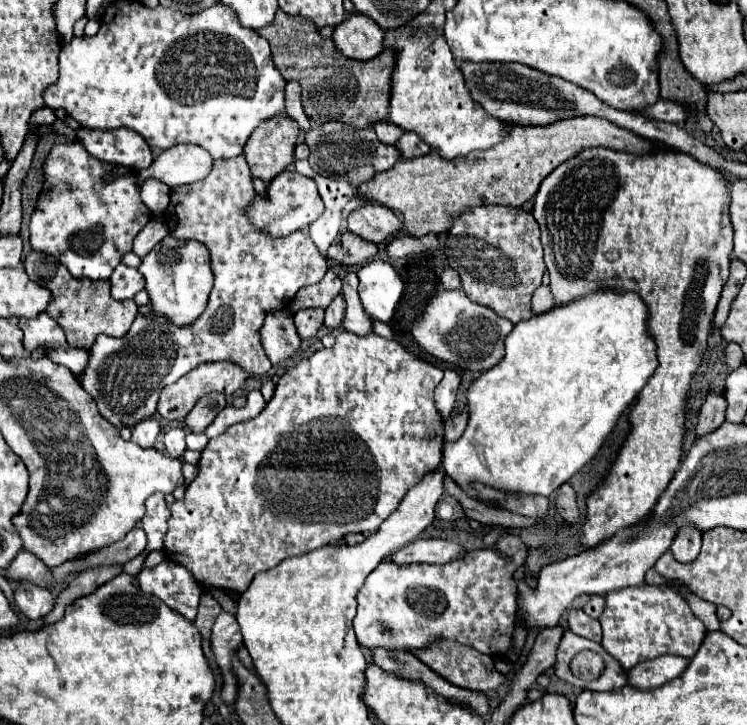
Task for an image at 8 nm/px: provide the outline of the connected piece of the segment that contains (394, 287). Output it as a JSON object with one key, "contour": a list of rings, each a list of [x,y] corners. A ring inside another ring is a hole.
{"contour":[[[370,260],[356,272],[360,278],[360,300],[364,310],[382,322],[390,322],[404,284],[390,262]]]}

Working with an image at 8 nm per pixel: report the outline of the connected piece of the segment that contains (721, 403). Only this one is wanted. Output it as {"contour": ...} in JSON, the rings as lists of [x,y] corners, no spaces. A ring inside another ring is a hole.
{"contour":[[[708,392],[702,408],[700,408],[700,416],[698,416],[698,426],[696,426],[696,434],[704,436],[708,432],[714,432],[722,422],[724,422],[724,412],[726,412],[726,400],[722,394],[716,392]]]}

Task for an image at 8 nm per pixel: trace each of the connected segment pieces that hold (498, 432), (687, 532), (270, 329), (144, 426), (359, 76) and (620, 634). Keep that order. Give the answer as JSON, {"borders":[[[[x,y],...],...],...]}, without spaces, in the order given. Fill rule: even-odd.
{"borders":[[[[596,290],[596,294],[588,294],[586,298],[580,298],[578,302],[570,302],[566,306],[556,306],[554,310],[534,316],[530,320],[522,320],[514,326],[512,334],[506,336],[506,354],[504,358],[490,370],[486,370],[478,380],[474,380],[468,388],[468,408],[470,408],[470,420],[464,430],[464,434],[456,442],[444,444],[444,468],[446,474],[474,500],[476,492],[472,488],[474,482],[486,484],[494,490],[502,490],[506,494],[538,494],[538,496],[550,496],[560,484],[564,484],[572,474],[576,474],[588,460],[596,456],[600,450],[604,438],[610,434],[614,424],[618,422],[620,414],[636,400],[642,386],[648,382],[650,374],[656,370],[656,346],[654,340],[646,334],[646,306],[638,294],[614,294],[612,290]]],[[[686,524],[678,530],[670,546],[670,552],[678,562],[692,562],[700,554],[700,542],[702,542],[702,532],[696,526]]],[[[276,310],[276,314],[266,316],[260,338],[272,366],[278,366],[282,360],[290,358],[300,348],[300,338],[294,330],[292,314],[288,310]]],[[[148,418],[148,420],[142,420],[140,426],[132,428],[132,440],[134,440],[140,448],[152,448],[155,447],[158,432],[160,432],[158,420]]],[[[278,10],[274,22],[260,28],[258,34],[270,42],[272,58],[280,74],[286,80],[298,80],[302,84],[302,106],[312,126],[340,120],[344,124],[366,128],[376,124],[378,118],[388,116],[392,72],[396,66],[394,50],[388,48],[378,58],[366,62],[346,58],[330,38],[320,38],[310,22],[282,14],[282,10]]],[[[646,584],[630,590],[610,592],[606,596],[606,608],[600,616],[600,624],[604,630],[604,650],[616,658],[624,670],[630,670],[636,664],[658,658],[662,654],[676,654],[690,660],[706,636],[704,624],[692,614],[684,596],[666,586]]]]}

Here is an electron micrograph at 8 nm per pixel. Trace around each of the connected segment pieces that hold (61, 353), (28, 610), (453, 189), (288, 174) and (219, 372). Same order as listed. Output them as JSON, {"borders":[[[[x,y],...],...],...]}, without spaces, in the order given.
{"borders":[[[[40,314],[32,320],[22,318],[18,324],[24,332],[22,344],[26,350],[32,352],[36,348],[42,348],[46,352],[46,358],[66,366],[76,377],[82,374],[82,366],[88,362],[88,352],[84,348],[70,346],[56,320],[52,320],[48,314]]],[[[20,584],[14,590],[14,606],[28,620],[38,620],[54,608],[54,596],[46,588],[34,584]]],[[[580,116],[534,128],[514,126],[506,142],[500,142],[492,150],[484,152],[480,166],[454,166],[454,162],[442,162],[442,158],[438,158],[432,150],[422,158],[414,158],[414,162],[398,160],[390,170],[374,174],[374,178],[356,190],[356,196],[400,212],[404,226],[412,236],[420,238],[426,234],[440,234],[450,230],[450,222],[464,208],[488,204],[522,206],[534,198],[540,182],[554,168],[576,156],[580,150],[594,146],[630,154],[650,154],[656,148],[662,148],[652,140],[596,116]]],[[[284,170],[270,182],[268,200],[256,196],[254,206],[248,208],[248,214],[260,230],[266,230],[268,234],[274,236],[286,236],[296,230],[302,230],[304,226],[310,226],[310,222],[314,222],[322,214],[322,210],[324,210],[324,202],[316,190],[316,182],[294,170]]],[[[206,362],[202,366],[196,366],[194,370],[184,374],[178,382],[162,388],[160,400],[158,400],[158,414],[164,420],[184,420],[186,414],[194,408],[194,404],[204,394],[210,394],[210,392],[222,392],[226,396],[234,394],[246,378],[248,378],[248,374],[244,370],[238,370],[238,366],[234,366],[232,362]]]]}

